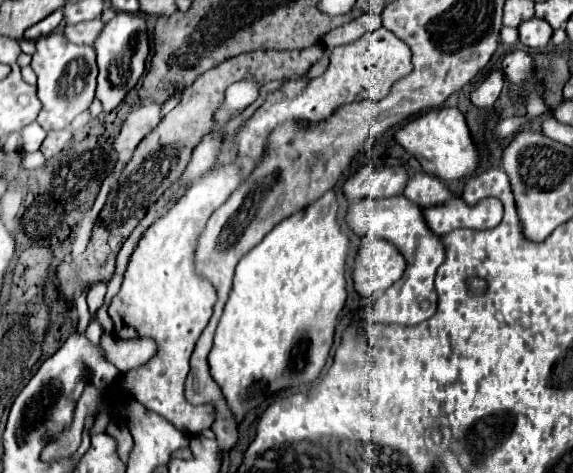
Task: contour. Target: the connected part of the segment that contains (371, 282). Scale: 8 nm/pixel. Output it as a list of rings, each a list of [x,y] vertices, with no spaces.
[[[362,238],[362,246],[352,268],[354,290],[360,296],[376,300],[376,296],[390,288],[402,274],[404,258],[400,258],[400,252],[392,244]]]

